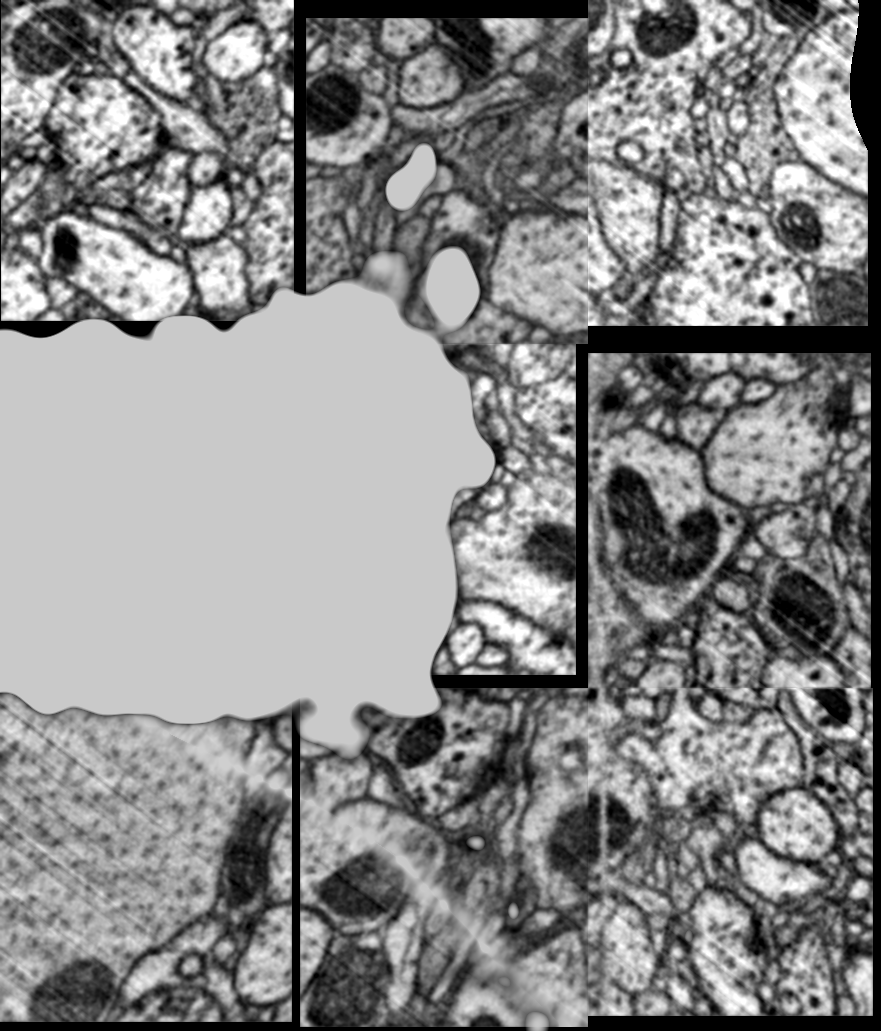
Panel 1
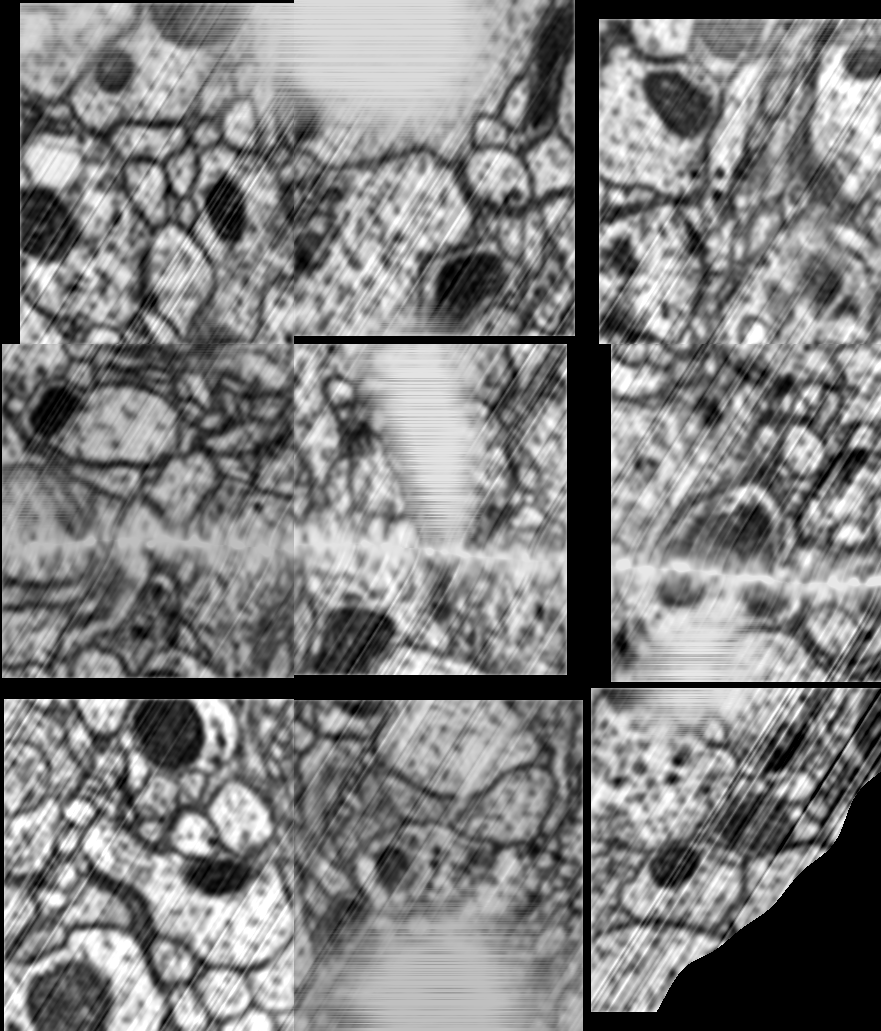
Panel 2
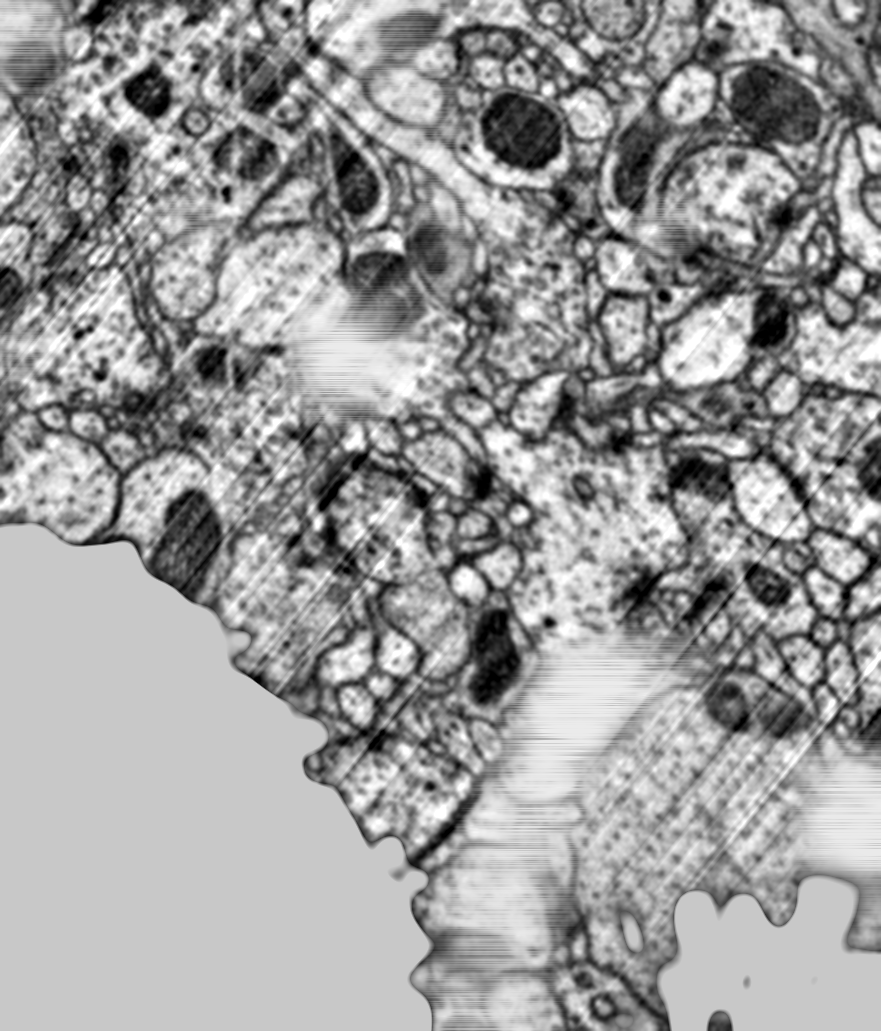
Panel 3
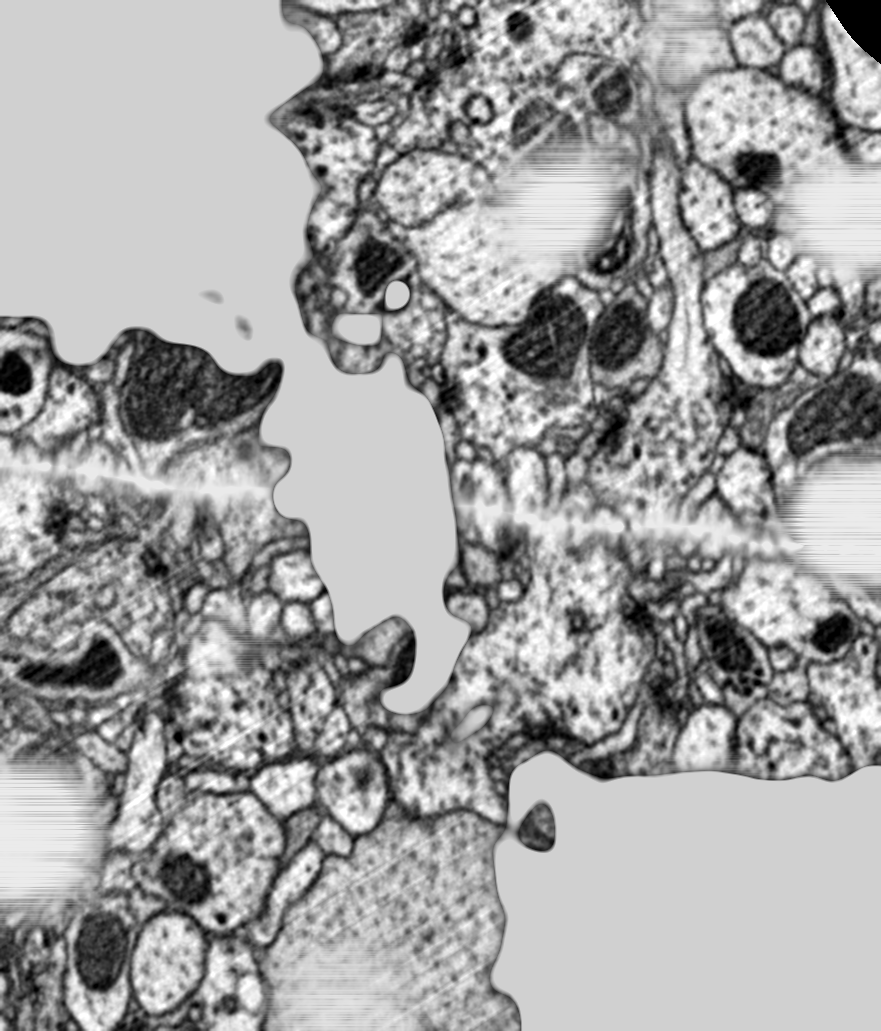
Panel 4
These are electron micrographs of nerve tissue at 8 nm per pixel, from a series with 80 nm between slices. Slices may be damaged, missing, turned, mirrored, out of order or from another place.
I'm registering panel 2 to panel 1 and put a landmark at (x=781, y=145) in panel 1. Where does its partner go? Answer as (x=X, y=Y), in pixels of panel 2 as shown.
(x=605, y=918)

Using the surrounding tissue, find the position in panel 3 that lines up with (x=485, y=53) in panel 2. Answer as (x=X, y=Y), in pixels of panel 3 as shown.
(x=611, y=871)

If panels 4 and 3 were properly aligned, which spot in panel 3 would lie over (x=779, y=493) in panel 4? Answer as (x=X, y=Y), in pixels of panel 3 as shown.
(x=655, y=245)

